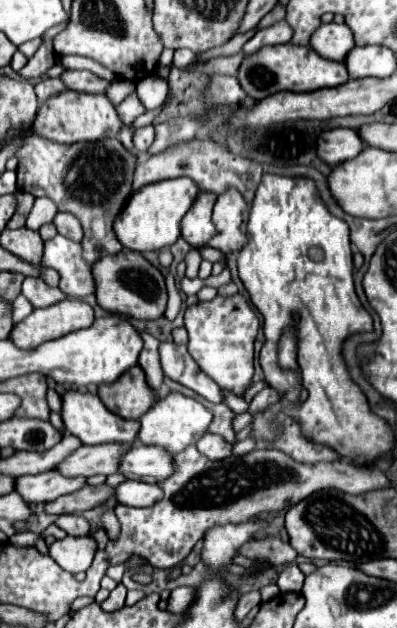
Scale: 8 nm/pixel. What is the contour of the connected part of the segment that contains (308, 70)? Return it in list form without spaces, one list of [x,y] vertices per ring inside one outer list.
[[[280,44],[272,48],[262,48],[252,56],[246,56],[238,70],[238,80],[244,92],[252,100],[264,100],[264,96],[272,96],[276,92],[314,92],[320,88],[334,88],[348,80],[348,72],[344,62],[334,62],[318,56],[308,46],[296,44]]]

